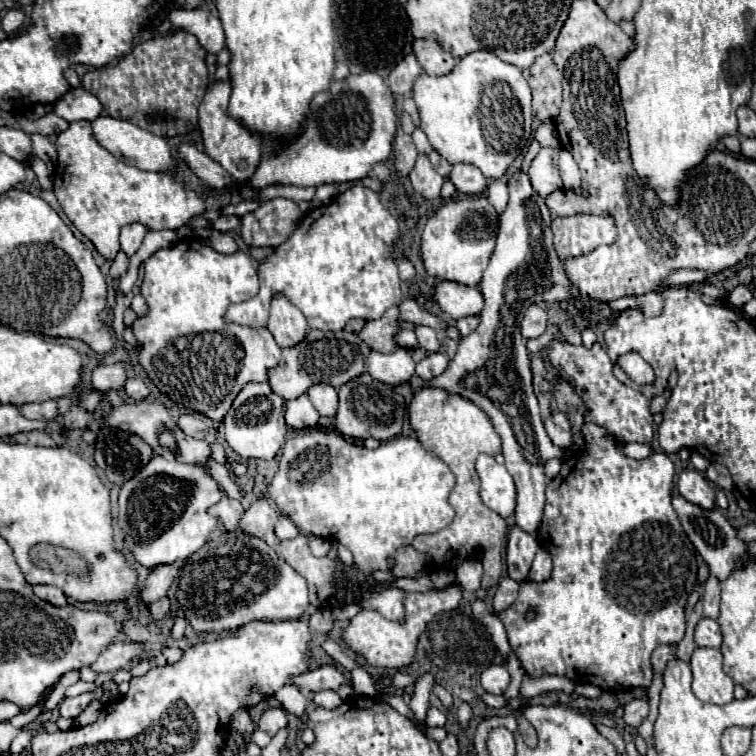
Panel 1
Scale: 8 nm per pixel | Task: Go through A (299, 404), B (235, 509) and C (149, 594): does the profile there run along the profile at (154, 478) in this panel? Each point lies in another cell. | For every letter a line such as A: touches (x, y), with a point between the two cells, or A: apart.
A: apart
B: touches (215, 514)
C: touches (165, 563)

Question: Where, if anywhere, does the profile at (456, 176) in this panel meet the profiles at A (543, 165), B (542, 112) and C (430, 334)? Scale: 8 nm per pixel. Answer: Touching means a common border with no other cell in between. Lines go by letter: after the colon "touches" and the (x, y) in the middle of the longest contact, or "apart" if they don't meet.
A: apart
B: apart
C: apart

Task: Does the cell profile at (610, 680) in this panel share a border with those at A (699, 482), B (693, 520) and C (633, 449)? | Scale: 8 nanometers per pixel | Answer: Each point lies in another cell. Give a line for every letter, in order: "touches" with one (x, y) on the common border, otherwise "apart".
A: touches (674, 482)
B: touches (681, 524)
C: touches (635, 458)

